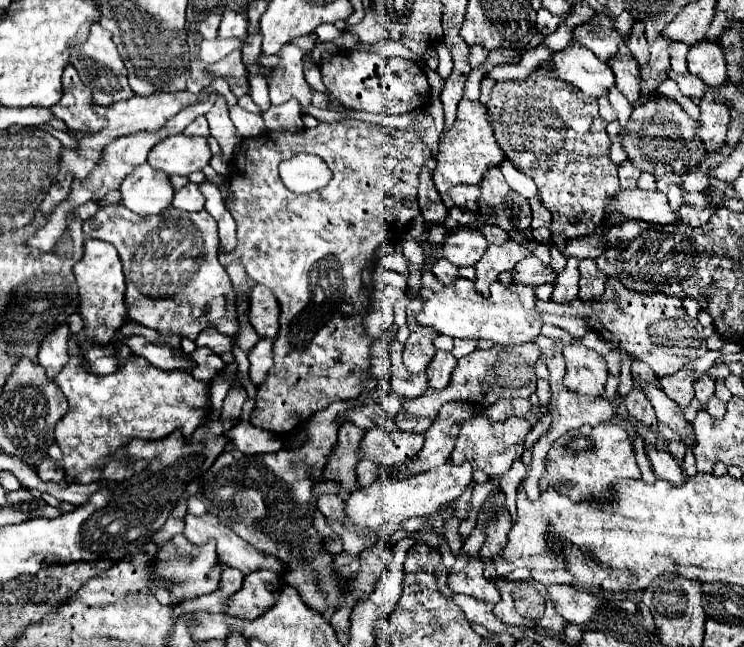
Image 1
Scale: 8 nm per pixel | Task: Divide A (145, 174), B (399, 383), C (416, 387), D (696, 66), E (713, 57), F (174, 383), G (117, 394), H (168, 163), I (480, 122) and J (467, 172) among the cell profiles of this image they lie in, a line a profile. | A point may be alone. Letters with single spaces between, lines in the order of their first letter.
A
B C
D E
F G
H
I J

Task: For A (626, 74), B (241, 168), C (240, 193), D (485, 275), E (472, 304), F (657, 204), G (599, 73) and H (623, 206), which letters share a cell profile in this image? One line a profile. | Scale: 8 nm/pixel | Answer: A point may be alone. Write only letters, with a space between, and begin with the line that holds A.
A
B C
D
E
F H
G

